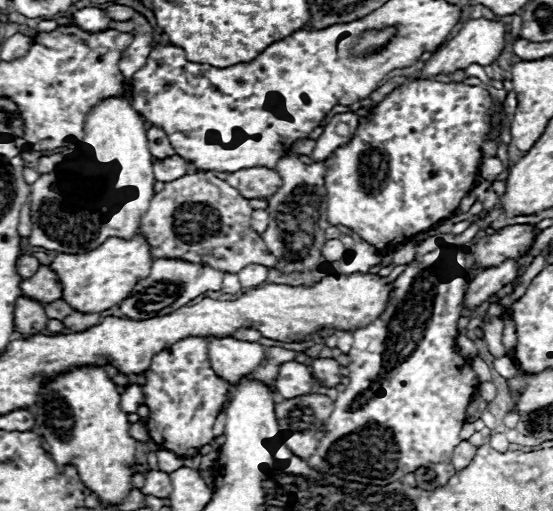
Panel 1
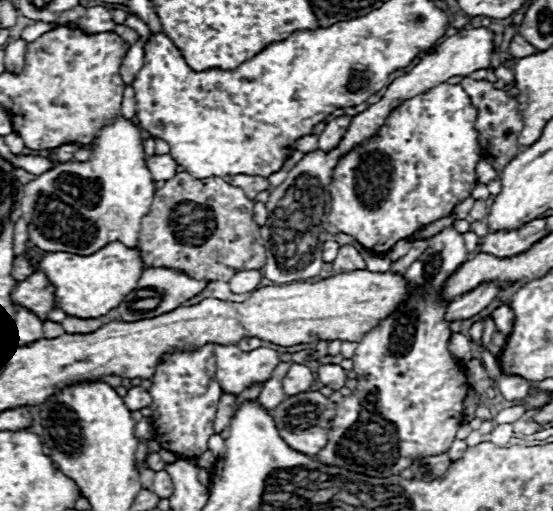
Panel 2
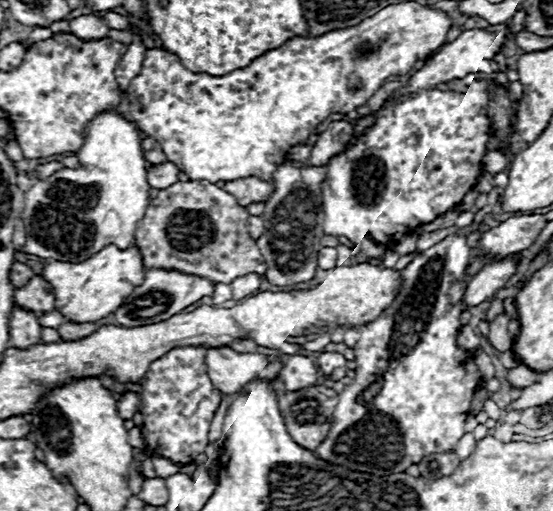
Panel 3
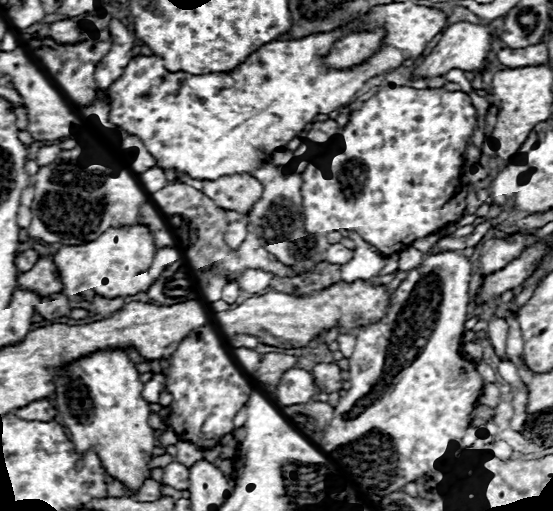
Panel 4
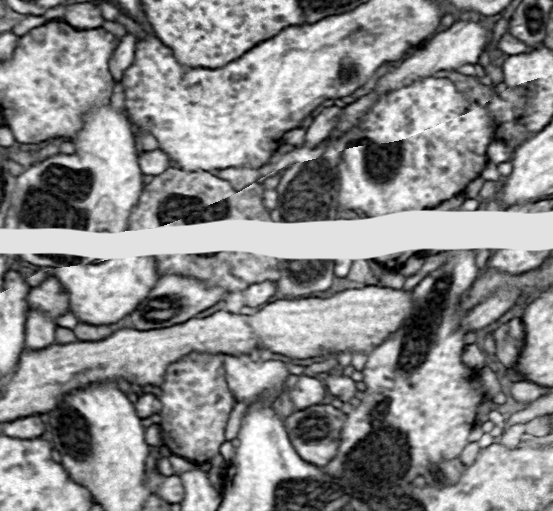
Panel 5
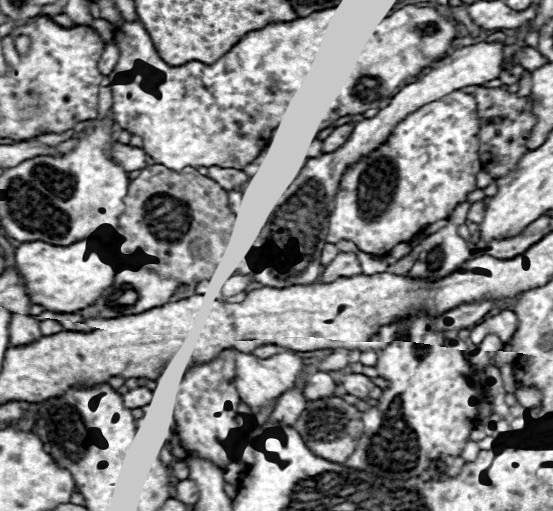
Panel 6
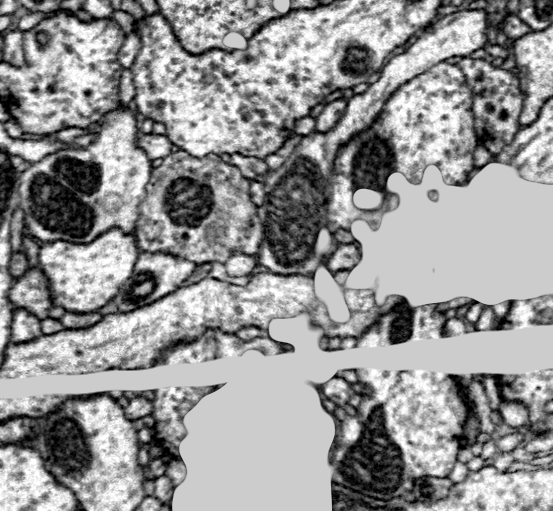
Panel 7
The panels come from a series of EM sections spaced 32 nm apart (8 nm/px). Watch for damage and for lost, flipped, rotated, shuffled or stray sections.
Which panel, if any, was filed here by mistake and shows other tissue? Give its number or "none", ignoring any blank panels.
none

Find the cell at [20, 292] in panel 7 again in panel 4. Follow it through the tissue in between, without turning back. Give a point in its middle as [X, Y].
[43, 278]

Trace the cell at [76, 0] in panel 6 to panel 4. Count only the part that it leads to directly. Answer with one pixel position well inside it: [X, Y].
[65, 32]

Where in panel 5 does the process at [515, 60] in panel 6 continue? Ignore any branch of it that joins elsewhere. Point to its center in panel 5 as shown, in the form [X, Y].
[511, 46]

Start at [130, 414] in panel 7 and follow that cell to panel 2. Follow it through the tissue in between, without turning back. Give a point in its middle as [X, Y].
[138, 398]

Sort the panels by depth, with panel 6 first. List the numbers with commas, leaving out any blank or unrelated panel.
6, 7, 2, 5, 3, 1, 4

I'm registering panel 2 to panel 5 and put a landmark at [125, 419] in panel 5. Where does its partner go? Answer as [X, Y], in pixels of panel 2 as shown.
[114, 412]

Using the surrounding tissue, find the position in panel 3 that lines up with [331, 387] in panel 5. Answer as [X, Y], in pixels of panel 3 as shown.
[324, 367]

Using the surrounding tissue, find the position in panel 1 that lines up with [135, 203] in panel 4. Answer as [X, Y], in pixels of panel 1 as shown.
[135, 210]

